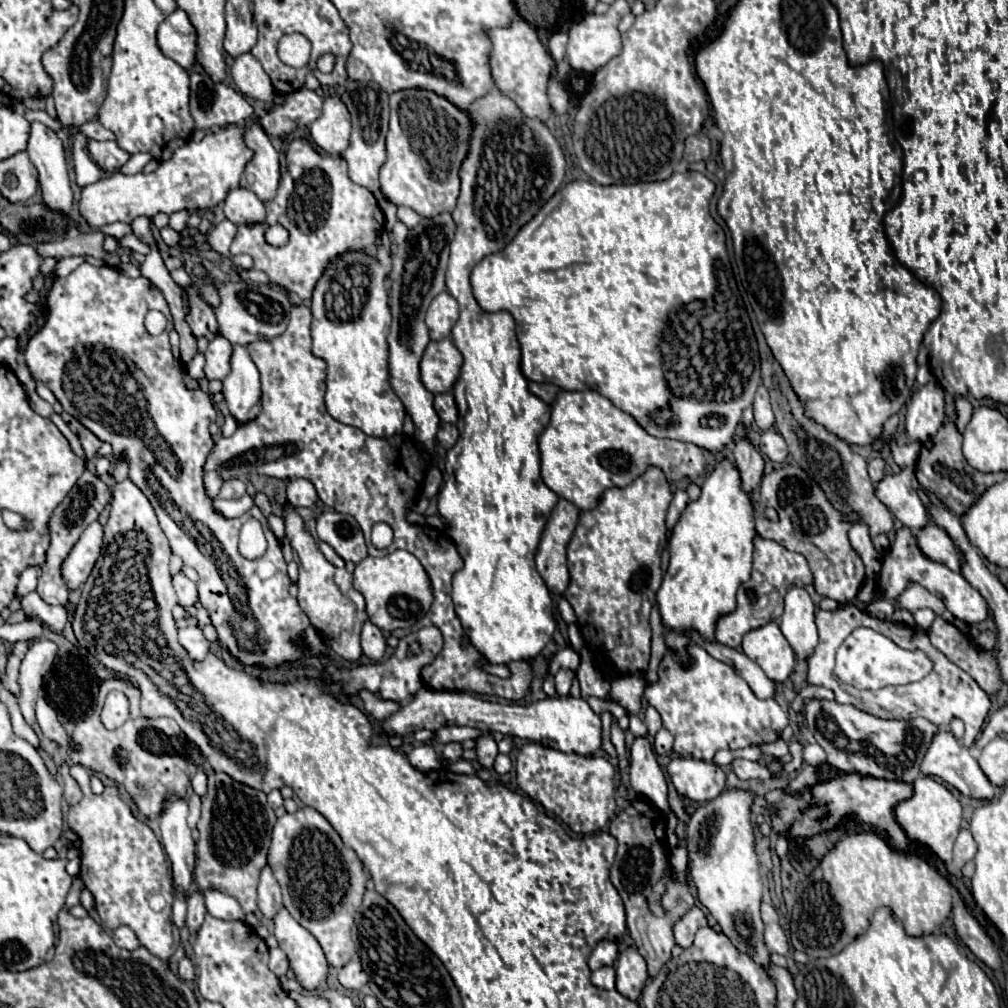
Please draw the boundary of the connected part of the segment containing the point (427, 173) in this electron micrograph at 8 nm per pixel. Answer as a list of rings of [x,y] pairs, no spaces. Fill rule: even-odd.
[[[402,89],[390,95],[390,131],[386,137],[388,159],[380,169],[380,187],[394,205],[406,205],[422,217],[432,217],[444,209],[452,211],[460,195],[460,167],[470,153],[474,121],[468,111],[458,109],[446,97],[428,89]]]

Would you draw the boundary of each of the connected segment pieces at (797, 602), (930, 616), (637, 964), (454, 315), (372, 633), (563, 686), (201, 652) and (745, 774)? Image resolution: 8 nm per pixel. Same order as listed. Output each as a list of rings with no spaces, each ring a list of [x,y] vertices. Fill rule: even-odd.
[[[804,587],[788,589],[784,597],[784,613],[778,621],[780,631],[792,645],[792,649],[806,659],[816,647],[818,633],[814,623],[814,603]]]
[[[918,609],[918,611],[914,611],[912,615],[914,615],[916,625],[918,625],[918,627],[922,627],[922,629],[928,629],[928,627],[932,625],[934,617],[936,617],[936,615],[934,615],[930,609]]]
[[[628,945],[626,949],[622,949],[616,963],[614,963],[614,969],[616,969],[616,989],[624,997],[636,1001],[638,995],[642,993],[646,979],[648,979],[646,961],[640,955],[638,947]]]
[[[440,293],[426,313],[426,325],[430,329],[430,339],[440,341],[450,337],[454,323],[458,321],[458,303],[450,293]]]
[[[364,621],[364,627],[362,627],[362,649],[364,649],[364,655],[372,661],[382,659],[386,649],[384,633],[370,621]]]
[[[560,669],[554,677],[556,677],[556,691],[558,691],[558,695],[568,695],[570,685],[572,685],[572,681],[574,681],[574,671],[570,671],[570,669]]]
[[[194,625],[194,627],[184,627],[178,629],[178,641],[180,645],[186,649],[186,653],[190,655],[192,661],[202,661],[206,657],[206,649],[208,649],[208,641],[204,639],[202,631]]]
[[[734,759],[732,769],[738,775],[738,779],[764,779],[766,781],[772,777],[772,773],[766,767],[748,759]]]

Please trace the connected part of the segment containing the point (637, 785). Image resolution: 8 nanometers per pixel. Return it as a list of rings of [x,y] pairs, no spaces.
[[[634,737],[630,745],[630,783],[640,797],[648,797],[660,811],[670,811],[666,777],[646,737]]]

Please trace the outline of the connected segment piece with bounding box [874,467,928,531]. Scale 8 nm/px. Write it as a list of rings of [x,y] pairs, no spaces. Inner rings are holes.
[[[906,467],[898,475],[884,475],[874,485],[874,495],[898,521],[902,521],[912,531],[918,531],[928,523],[928,511],[916,489],[908,485],[914,478],[914,467]]]

